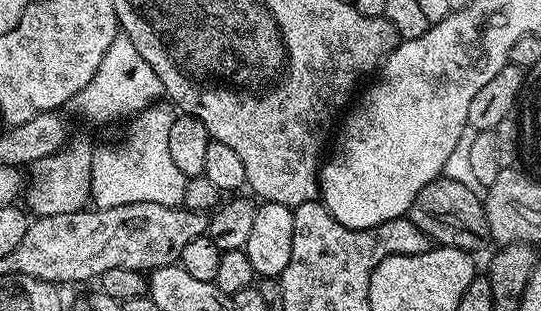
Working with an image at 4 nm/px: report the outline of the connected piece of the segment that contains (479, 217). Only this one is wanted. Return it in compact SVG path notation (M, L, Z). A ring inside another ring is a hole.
M438 177L423 185L423 189L419 189L415 201L409 206L407 219L423 234L430 235L434 239L434 244L442 247L454 247L460 251L477 253L484 243L490 242L483 200L475 197L475 193L467 189L467 185L459 185L459 181Z

